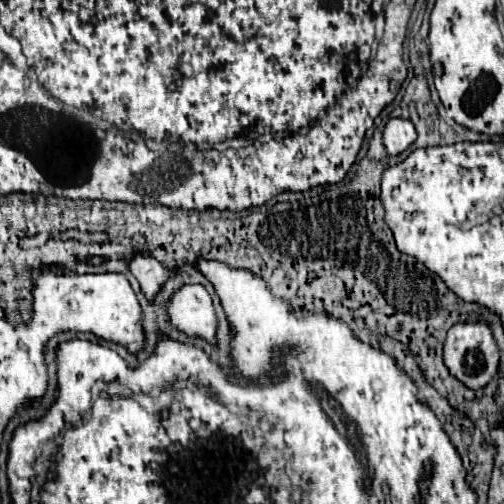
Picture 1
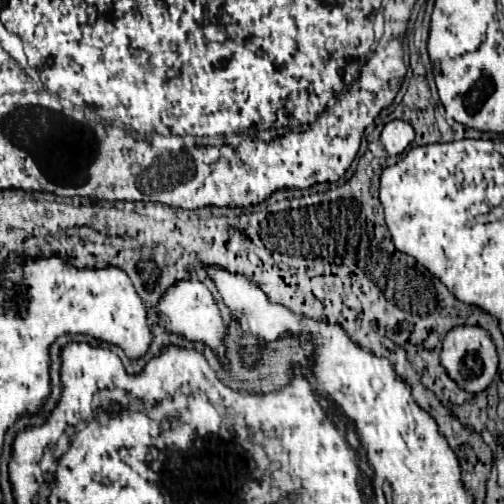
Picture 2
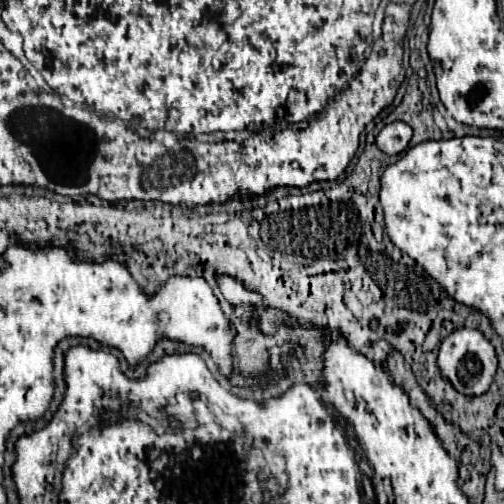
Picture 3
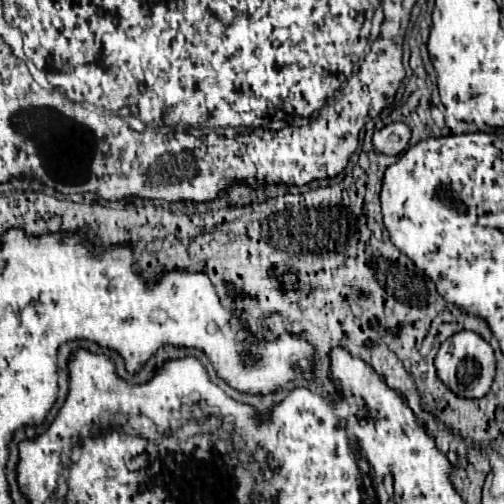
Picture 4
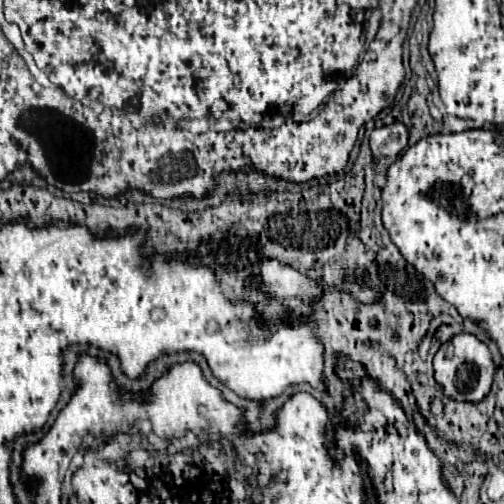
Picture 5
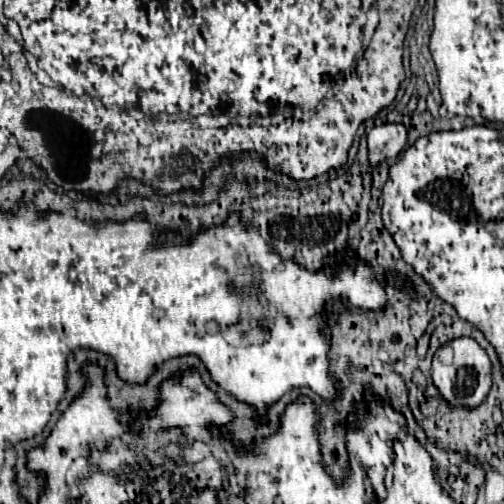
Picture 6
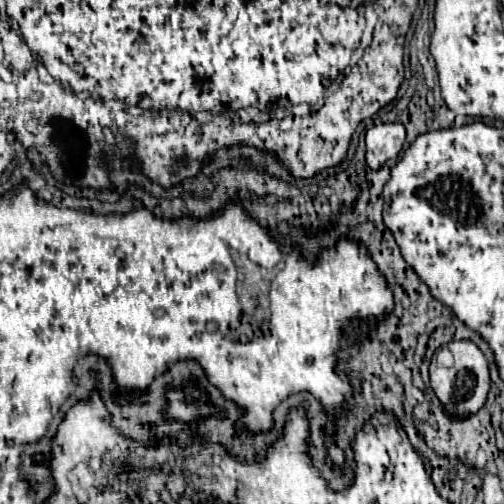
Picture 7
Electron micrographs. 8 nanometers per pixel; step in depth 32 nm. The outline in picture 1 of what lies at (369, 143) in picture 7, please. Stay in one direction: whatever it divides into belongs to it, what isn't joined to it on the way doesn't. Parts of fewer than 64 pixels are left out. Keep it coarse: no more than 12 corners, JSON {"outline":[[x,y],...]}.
{"outline":[[392,118],[384,128],[388,154],[408,150],[418,136],[408,118]]}

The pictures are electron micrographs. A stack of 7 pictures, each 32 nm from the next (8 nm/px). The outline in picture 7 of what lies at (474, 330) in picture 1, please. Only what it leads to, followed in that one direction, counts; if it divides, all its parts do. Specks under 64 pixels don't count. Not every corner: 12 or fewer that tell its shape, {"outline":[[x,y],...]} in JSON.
{"outline":[[472,340],[450,342],[450,368],[430,366],[448,414],[478,412],[490,390],[488,360]]}

